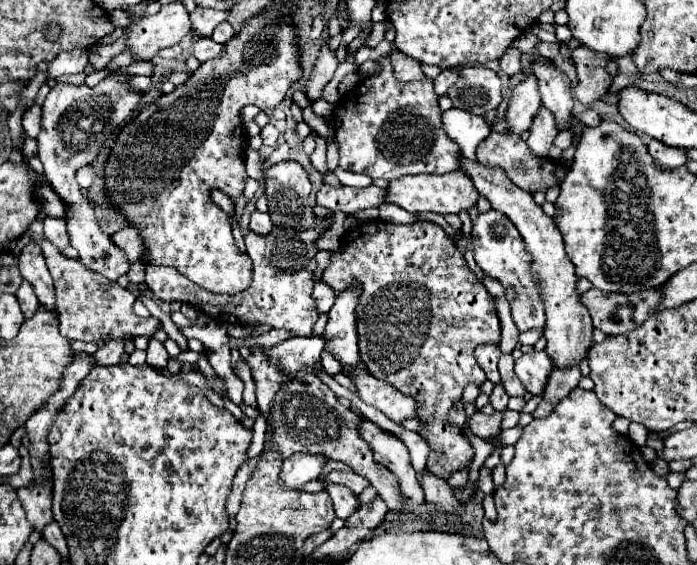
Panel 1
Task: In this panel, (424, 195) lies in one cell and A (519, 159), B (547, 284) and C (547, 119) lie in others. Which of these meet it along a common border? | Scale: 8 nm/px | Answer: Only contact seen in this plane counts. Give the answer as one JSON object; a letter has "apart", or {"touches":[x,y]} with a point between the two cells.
{"A":"apart","B":{"touches":[470,179]},"C":"apart"}

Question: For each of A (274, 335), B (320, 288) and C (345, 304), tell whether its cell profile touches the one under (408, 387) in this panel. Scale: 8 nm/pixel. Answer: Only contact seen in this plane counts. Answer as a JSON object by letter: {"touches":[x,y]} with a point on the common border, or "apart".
{"A":"apart","B":{"touches":[329,286]},"C":{"touches":[355,318]}}

